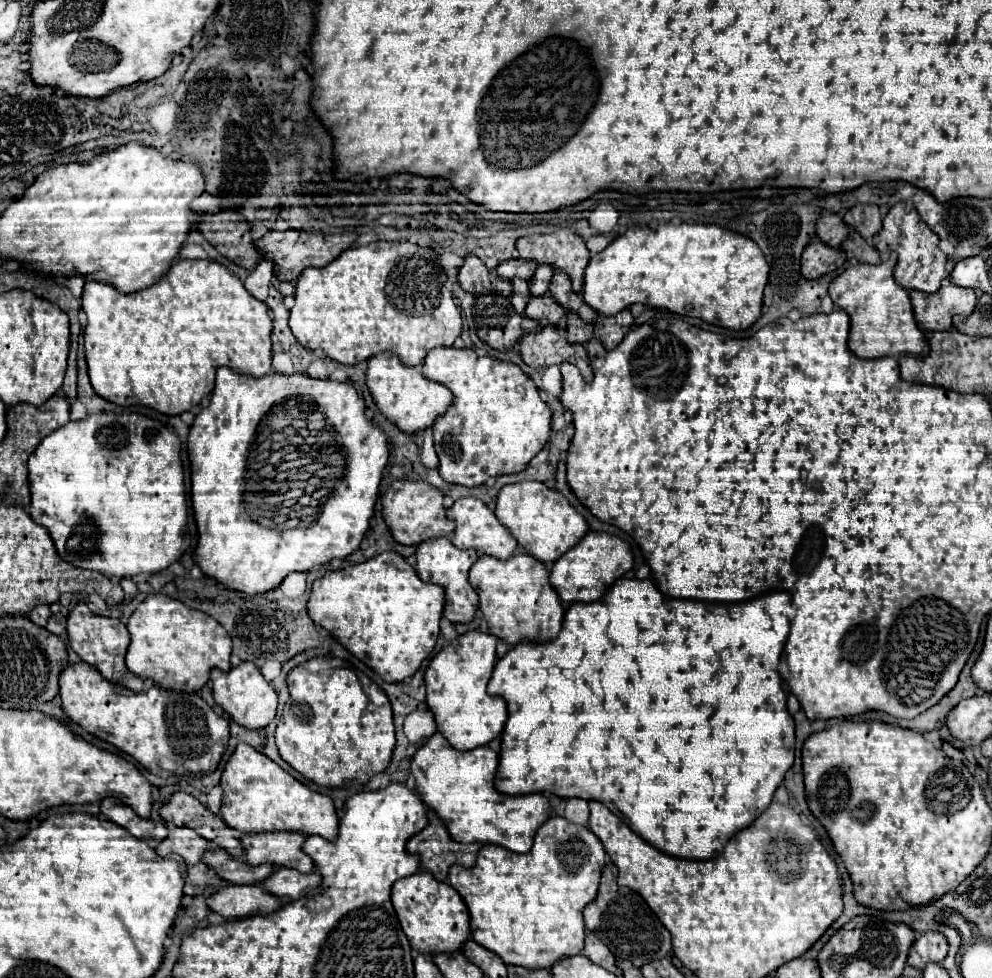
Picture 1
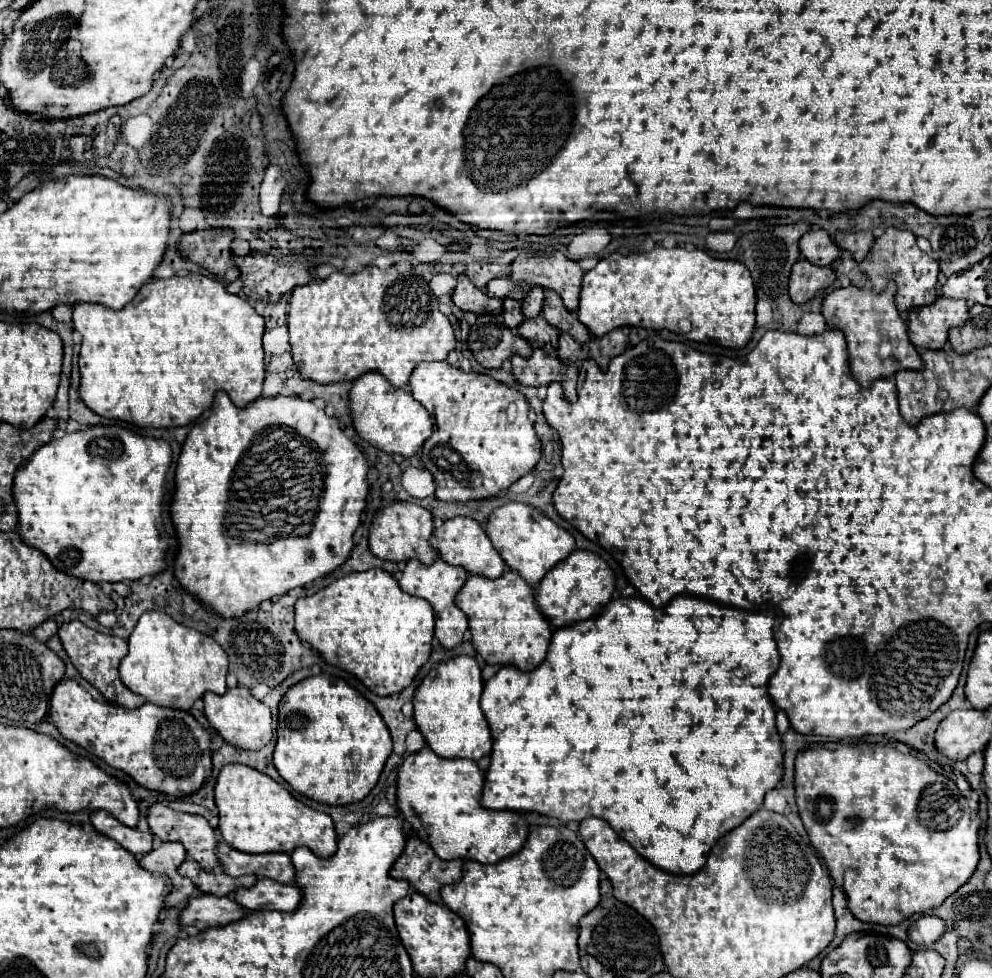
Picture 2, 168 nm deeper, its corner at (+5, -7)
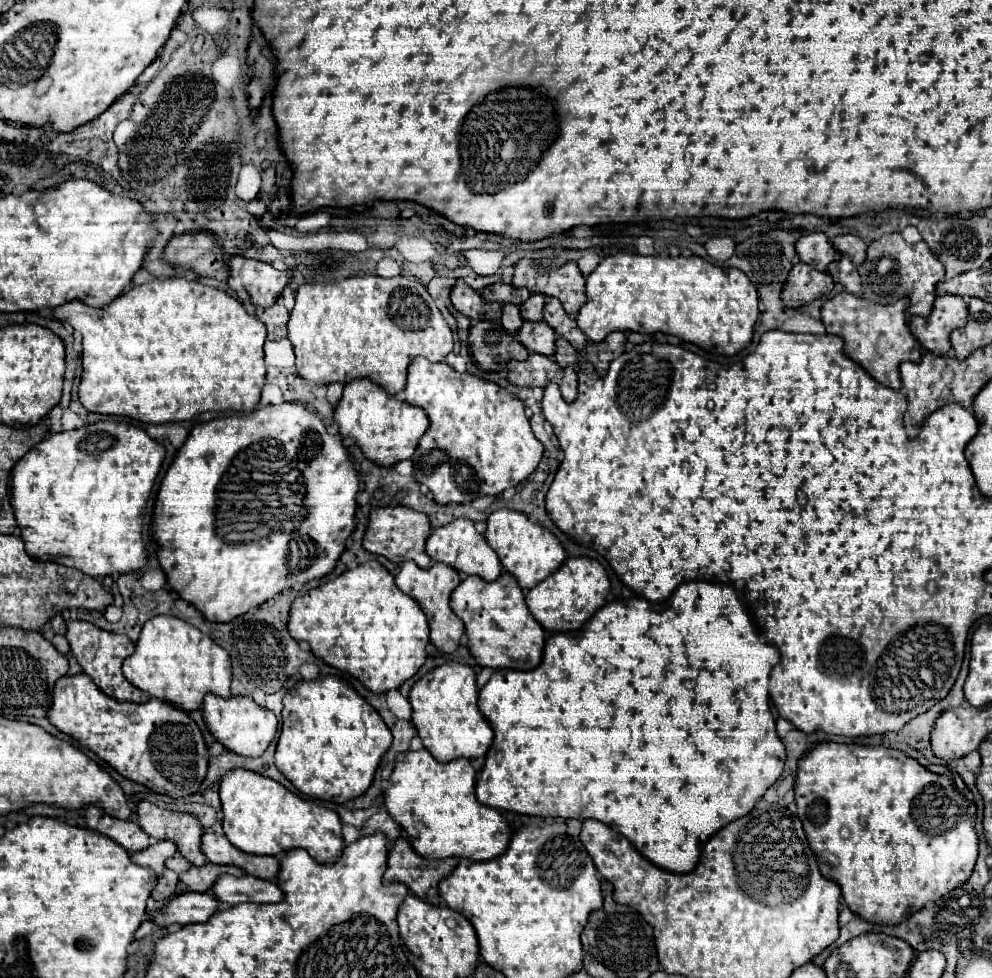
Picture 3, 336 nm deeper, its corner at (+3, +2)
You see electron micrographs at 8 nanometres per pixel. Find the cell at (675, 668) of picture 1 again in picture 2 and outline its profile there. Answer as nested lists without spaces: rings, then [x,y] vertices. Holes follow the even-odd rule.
[[[619,597],[619,599],[613,599],[605,605],[605,609],[601,611],[599,617],[595,617],[593,621],[591,619],[585,619],[585,621],[579,621],[579,623],[573,623],[573,625],[565,625],[565,627],[559,627],[557,631],[553,631],[553,637],[551,637],[551,645],[549,645],[549,653],[545,657],[545,661],[533,669],[533,671],[521,671],[513,665],[503,665],[499,667],[499,671],[485,683],[485,689],[483,689],[483,697],[481,697],[481,709],[487,717],[487,723],[491,727],[491,735],[493,735],[493,753],[491,753],[491,765],[489,765],[489,771],[485,775],[485,785],[483,785],[483,803],[487,809],[509,809],[509,811],[535,811],[535,813],[543,813],[543,815],[549,815],[549,817],[557,817],[561,821],[583,821],[587,817],[601,817],[601,819],[607,819],[607,823],[645,859],[649,859],[649,863],[653,863],[655,867],[663,869],[663,871],[669,871],[669,873],[677,873],[677,875],[691,875],[691,873],[697,873],[705,863],[707,863],[707,857],[711,853],[711,847],[717,843],[719,837],[723,837],[727,831],[739,827],[749,815],[753,815],[757,809],[761,809],[763,805],[763,797],[769,789],[773,789],[779,779],[783,777],[783,741],[781,741],[781,735],[777,733],[777,727],[775,727],[775,705],[767,693],[767,683],[769,683],[769,677],[777,671],[777,663],[779,663],[779,653],[777,653],[777,643],[775,643],[775,635],[773,635],[773,621],[775,621],[775,613],[761,613],[761,611],[741,611],[741,609],[735,609],[735,607],[725,607],[725,605],[719,605],[719,603],[709,603],[707,599],[693,599],[693,597],[677,597],[673,599],[671,603],[667,603],[665,607],[653,607],[651,603],[647,603],[645,599],[641,597]]]

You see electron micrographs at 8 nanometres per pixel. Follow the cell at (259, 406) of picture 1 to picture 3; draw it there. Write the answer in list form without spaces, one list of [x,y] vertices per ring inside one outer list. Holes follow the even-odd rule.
[[[281,404],[281,406],[263,406],[257,412],[251,412],[247,416],[233,414],[215,418],[205,424],[197,424],[191,432],[181,450],[177,452],[173,464],[169,466],[165,478],[161,480],[161,488],[157,492],[155,500],[155,516],[153,516],[153,534],[159,544],[157,558],[159,564],[167,576],[167,584],[171,590],[179,594],[181,600],[195,606],[205,620],[211,622],[231,622],[237,616],[245,614],[253,606],[261,606],[263,602],[271,600],[275,594],[289,590],[295,582],[309,582],[315,578],[323,578],[329,572],[333,572],[341,552],[345,550],[345,540],[351,536],[355,528],[355,510],[357,510],[357,496],[359,490],[359,478],[357,472],[349,460],[347,450],[341,444],[341,436],[327,434],[323,420],[319,420],[313,412],[309,412],[301,404]]]

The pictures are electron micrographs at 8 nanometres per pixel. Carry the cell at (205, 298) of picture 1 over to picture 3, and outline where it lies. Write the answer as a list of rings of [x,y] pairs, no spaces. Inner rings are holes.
[[[155,278],[115,298],[105,308],[89,308],[67,302],[53,308],[53,318],[67,322],[83,336],[83,376],[79,384],[81,404],[95,414],[129,416],[143,424],[167,424],[191,420],[201,412],[253,412],[265,384],[263,342],[265,326],[249,316],[239,300],[223,290],[185,278]]]

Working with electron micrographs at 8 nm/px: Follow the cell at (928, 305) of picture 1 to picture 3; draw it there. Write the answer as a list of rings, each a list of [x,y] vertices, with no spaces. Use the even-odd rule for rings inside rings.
[[[939,296],[929,316],[911,316],[909,330],[919,344],[937,354],[945,356],[951,348],[949,334],[967,322],[967,300],[961,296]]]

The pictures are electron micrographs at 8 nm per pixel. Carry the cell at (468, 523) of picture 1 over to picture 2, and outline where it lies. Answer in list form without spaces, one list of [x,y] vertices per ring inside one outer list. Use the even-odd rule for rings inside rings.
[[[453,517],[453,519],[443,521],[433,531],[431,543],[439,551],[441,559],[445,559],[451,565],[461,565],[473,575],[485,575],[489,579],[495,579],[505,571],[505,561],[501,559],[497,549],[491,545],[491,539],[483,531],[483,527],[471,517]]]

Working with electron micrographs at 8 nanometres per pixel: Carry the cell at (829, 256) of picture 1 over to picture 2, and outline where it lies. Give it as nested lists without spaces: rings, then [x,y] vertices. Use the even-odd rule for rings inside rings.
[[[799,259],[791,271],[789,295],[795,303],[805,303],[813,299],[817,291],[829,287],[833,281],[835,271],[831,267],[819,267],[807,259]]]

